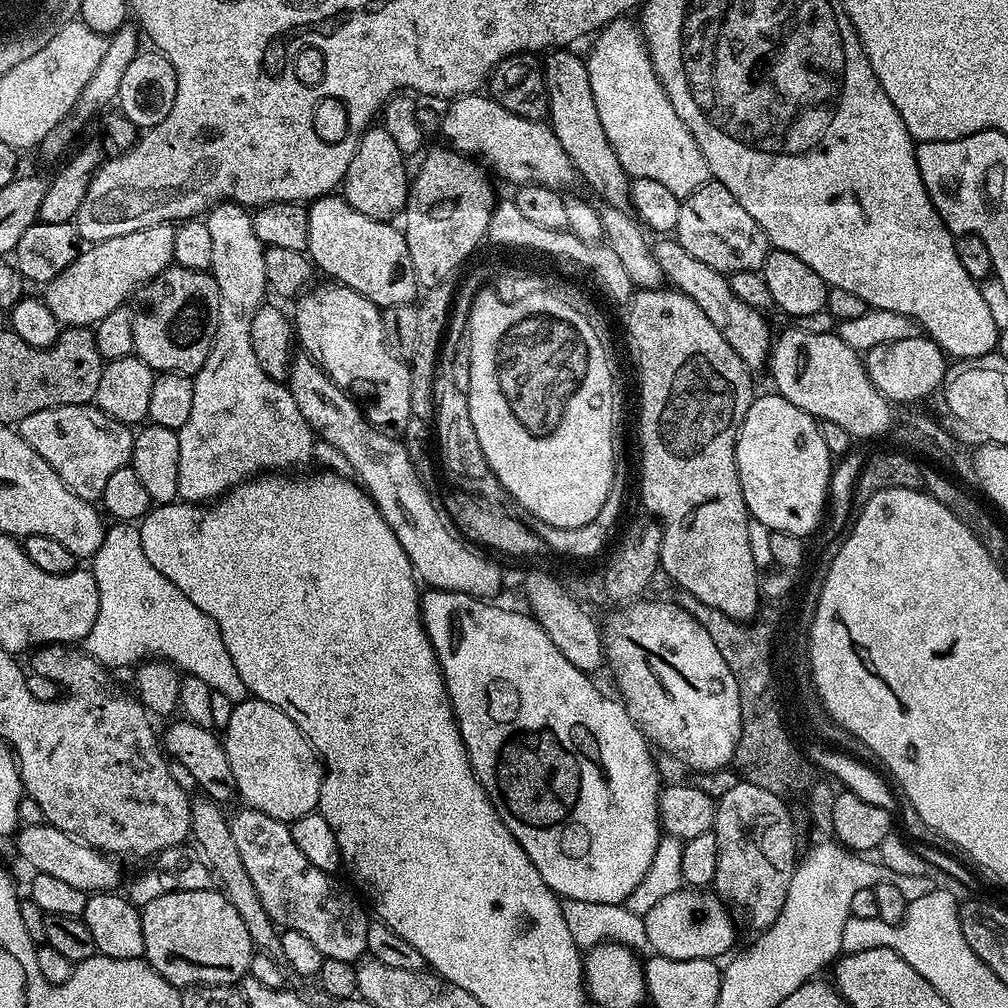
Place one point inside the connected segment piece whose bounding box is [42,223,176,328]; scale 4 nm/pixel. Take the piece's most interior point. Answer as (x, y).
(100, 279)

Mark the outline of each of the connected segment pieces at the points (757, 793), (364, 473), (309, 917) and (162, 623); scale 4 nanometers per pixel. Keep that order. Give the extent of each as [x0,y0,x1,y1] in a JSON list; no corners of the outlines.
[[714,782,798,930],[286,355,499,598],[230,806,370,965],[91,522,250,706]]

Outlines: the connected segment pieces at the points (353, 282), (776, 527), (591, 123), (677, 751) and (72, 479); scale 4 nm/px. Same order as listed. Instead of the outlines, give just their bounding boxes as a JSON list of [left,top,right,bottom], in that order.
[[307,195,418,310],[736,394,834,537],[542,50,630,209],[603,598,742,772],[18,404,133,501]]

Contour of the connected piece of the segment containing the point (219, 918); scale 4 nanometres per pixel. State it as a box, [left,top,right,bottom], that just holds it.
[140,890,254,989]

